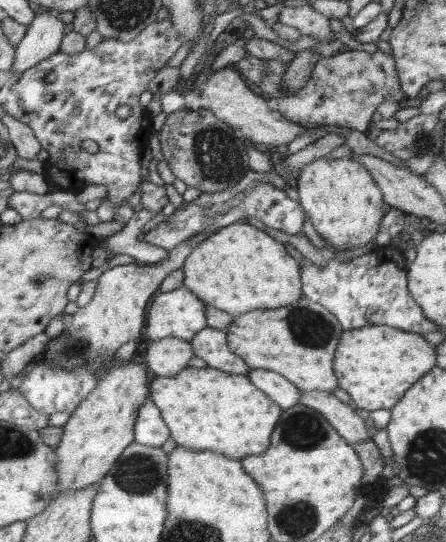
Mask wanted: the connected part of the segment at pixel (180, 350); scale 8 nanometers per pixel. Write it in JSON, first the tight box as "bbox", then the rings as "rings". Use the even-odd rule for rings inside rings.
{"bbox":[143,338,194,377],"rings":[[[161,338],[148,344],[144,352],[143,360],[145,366],[152,375],[173,377],[183,368],[194,356],[190,342],[179,338]]]}

